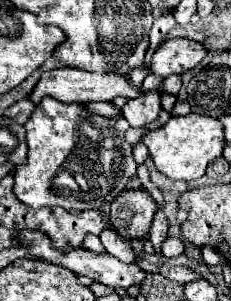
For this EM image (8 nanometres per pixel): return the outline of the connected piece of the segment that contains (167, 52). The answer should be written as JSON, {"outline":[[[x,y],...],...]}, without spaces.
{"outline":[[[168,38],[152,54],[150,72],[156,76],[184,74],[186,70],[200,64],[206,56],[202,44],[188,38]]]}

